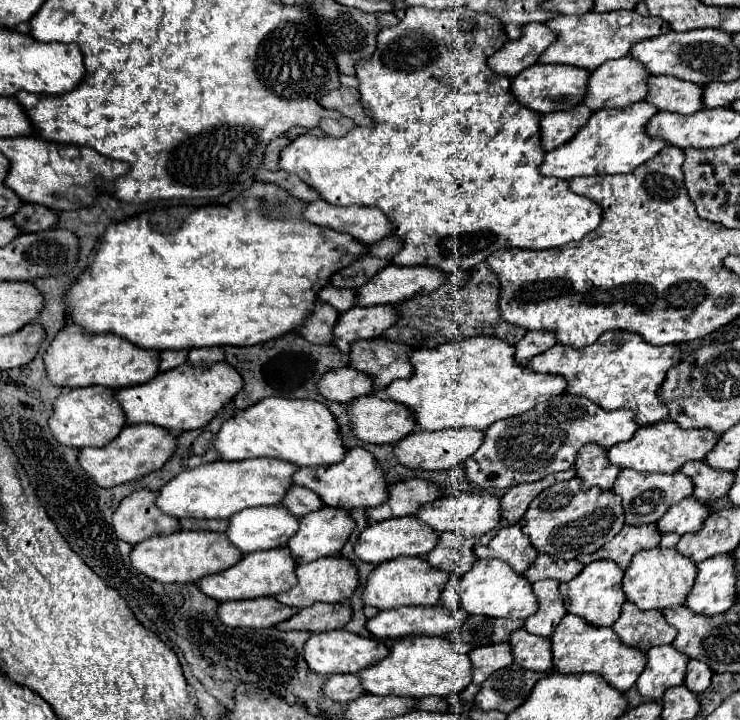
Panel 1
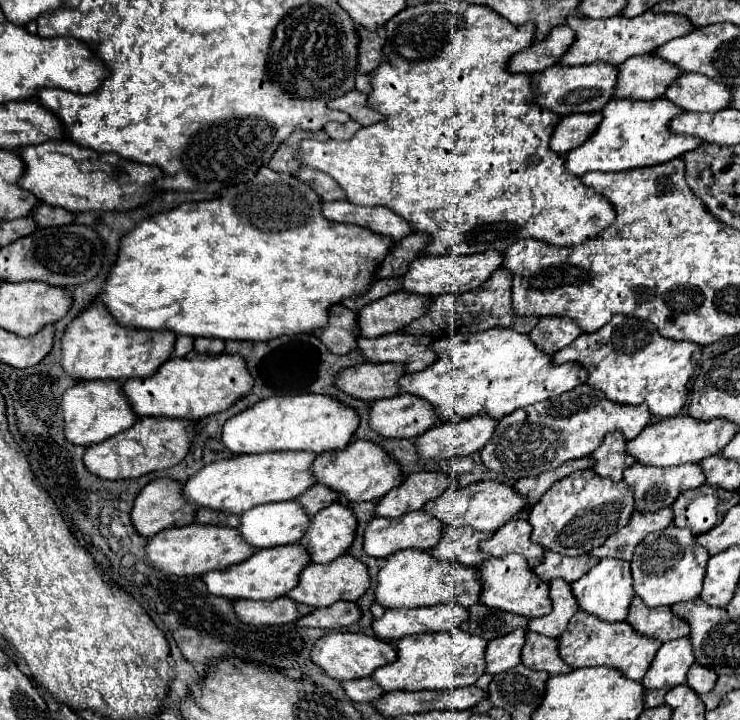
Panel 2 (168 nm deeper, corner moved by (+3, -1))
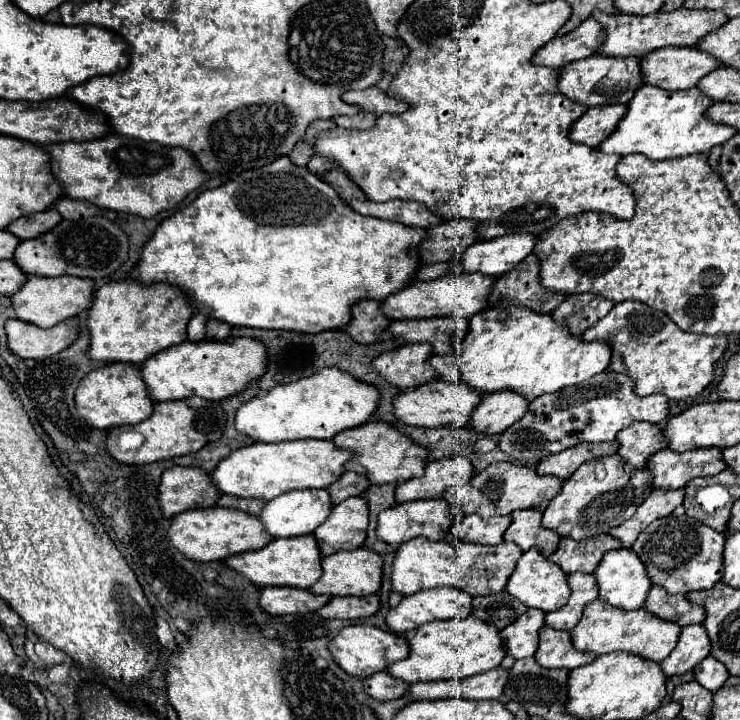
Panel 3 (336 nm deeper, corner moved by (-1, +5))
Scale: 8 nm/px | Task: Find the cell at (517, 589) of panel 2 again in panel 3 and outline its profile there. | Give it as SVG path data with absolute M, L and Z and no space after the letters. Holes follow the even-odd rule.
M530 548L528 552L524 552L514 568L514 574L508 578L506 584L506 592L512 594L514 598L518 598L522 604L526 604L528 608L538 608L544 612L552 612L558 610L566 604L568 596L570 596L570 588L566 584L566 574L552 562L548 562L548 558L544 558L538 550Z

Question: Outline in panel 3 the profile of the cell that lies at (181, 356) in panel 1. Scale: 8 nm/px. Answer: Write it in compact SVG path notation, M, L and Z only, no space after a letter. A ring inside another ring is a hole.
M194 314L188 322L188 340L190 342L200 342L204 340L204 324L206 318L202 318L202 314Z

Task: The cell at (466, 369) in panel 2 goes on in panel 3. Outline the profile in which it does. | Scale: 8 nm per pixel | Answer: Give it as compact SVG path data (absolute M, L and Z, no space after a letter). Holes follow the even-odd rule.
M494 308L472 316L460 352L452 356L448 354L448 358L434 354L428 360L428 364L436 370L438 380L442 382L464 380L472 390L478 390L482 396L502 390L512 390L526 400L534 400L542 394L556 392L572 384L580 384L604 372L608 368L608 362L610 362L610 346L606 346L606 342L582 342L580 336L570 336L566 328L558 326L550 314L542 316L526 308Z

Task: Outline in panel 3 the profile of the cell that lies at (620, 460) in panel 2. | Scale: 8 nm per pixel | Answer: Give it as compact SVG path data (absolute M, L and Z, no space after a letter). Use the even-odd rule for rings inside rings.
M632 422L618 432L616 440L620 444L618 456L624 460L624 470L644 468L652 454L668 446L662 430L650 422Z

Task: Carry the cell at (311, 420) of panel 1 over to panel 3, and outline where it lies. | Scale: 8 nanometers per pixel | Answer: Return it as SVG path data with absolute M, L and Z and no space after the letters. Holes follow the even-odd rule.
M318 370L310 378L286 386L274 386L266 396L252 398L242 404L234 418L236 432L250 436L256 442L284 442L284 440L332 440L348 428L362 426L374 414L378 404L378 390L364 382L350 378L338 370Z

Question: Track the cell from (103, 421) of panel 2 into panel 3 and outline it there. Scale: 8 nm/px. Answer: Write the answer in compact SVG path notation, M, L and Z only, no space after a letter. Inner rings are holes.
M116 362L96 368L86 378L80 380L74 400L78 414L84 418L88 426L98 430L108 430L124 424L134 426L152 414L154 402L146 398L146 386L142 386L140 382L142 376L138 374L138 370L140 370L138 366L126 366L126 362Z

